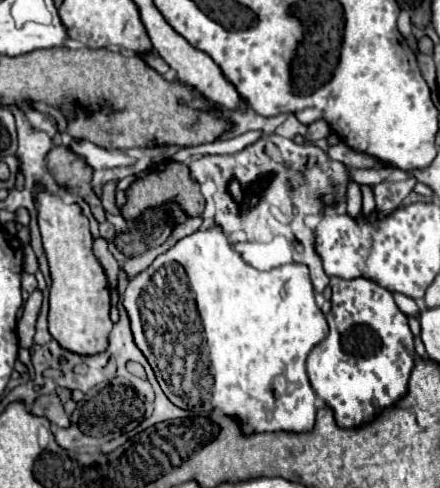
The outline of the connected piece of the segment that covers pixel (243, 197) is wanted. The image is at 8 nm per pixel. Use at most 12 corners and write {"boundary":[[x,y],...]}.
{"boundary":[[274,175],[244,187],[238,179],[228,181],[228,193],[248,211],[260,201]]}

